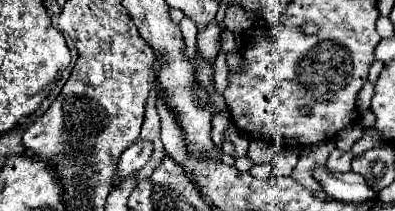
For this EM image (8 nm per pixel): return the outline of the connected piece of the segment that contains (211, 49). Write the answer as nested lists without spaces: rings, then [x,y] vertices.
[[[213,21],[209,27],[205,27],[203,31],[199,31],[197,35],[197,47],[199,47],[199,55],[211,63],[211,67],[215,65],[215,57],[221,51],[219,49],[219,23]]]

